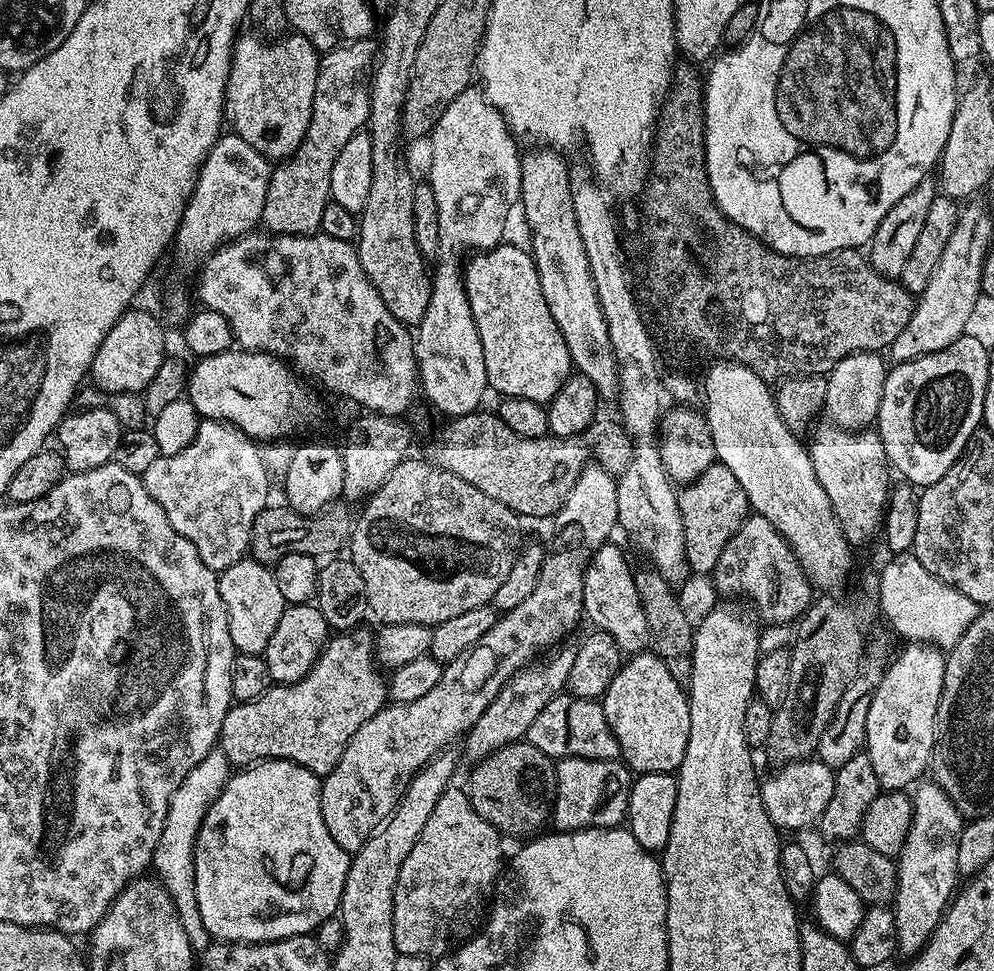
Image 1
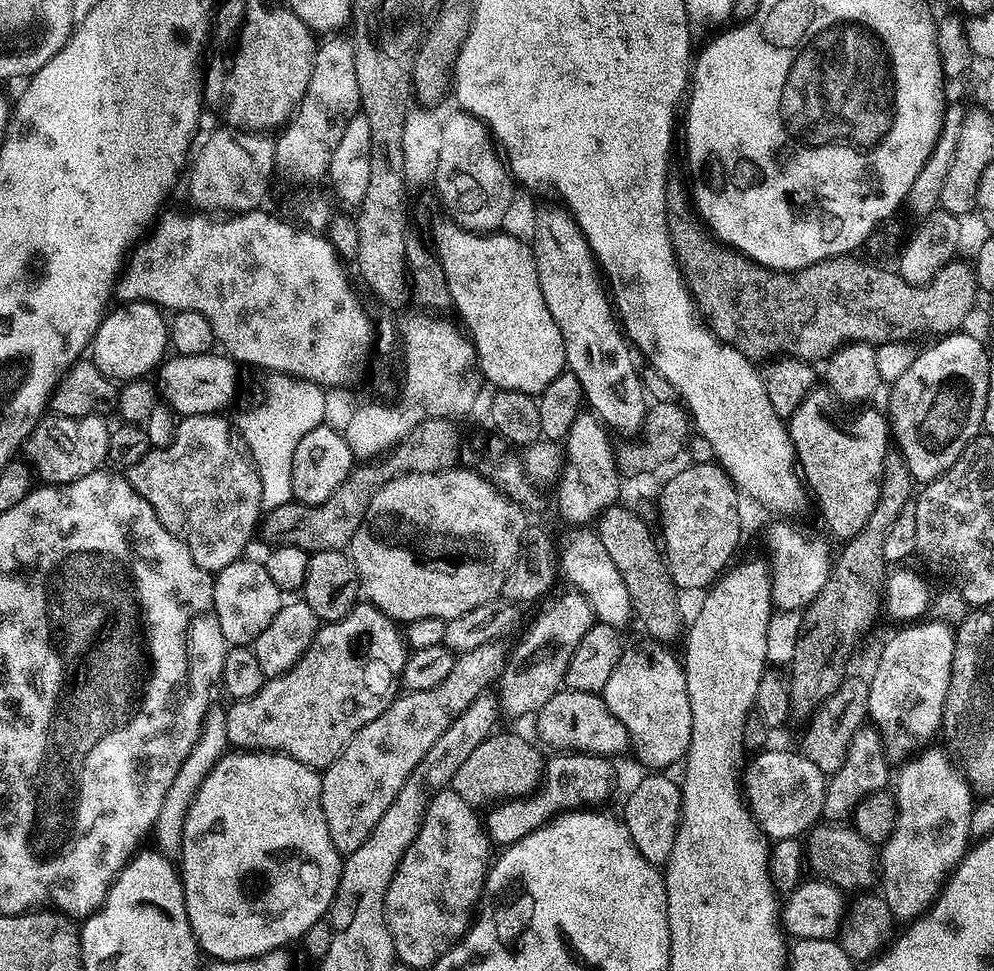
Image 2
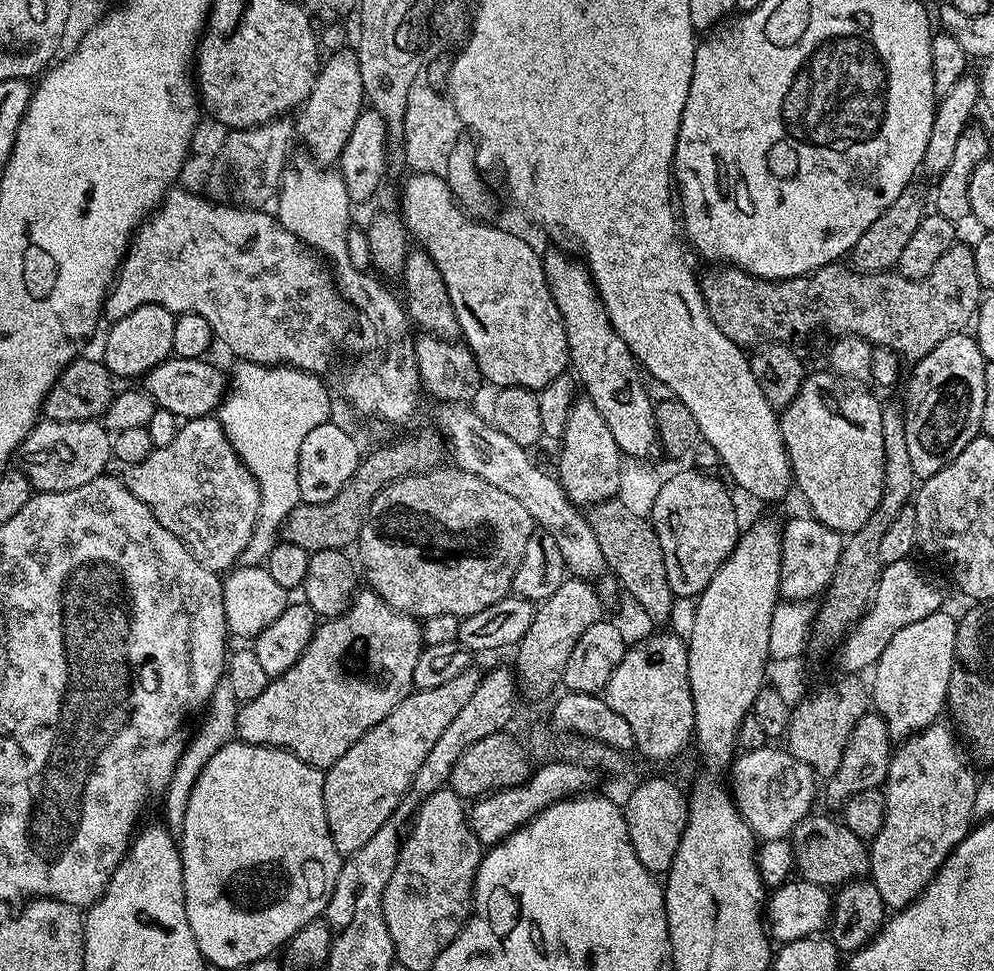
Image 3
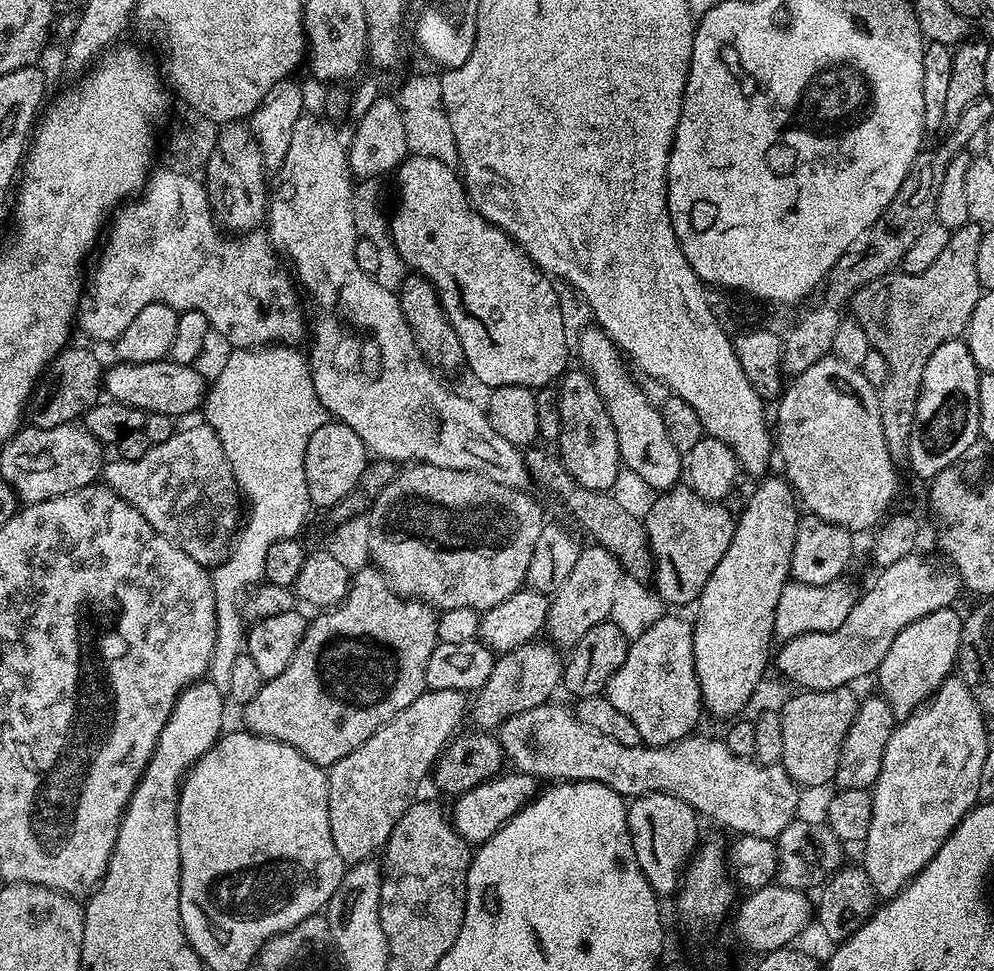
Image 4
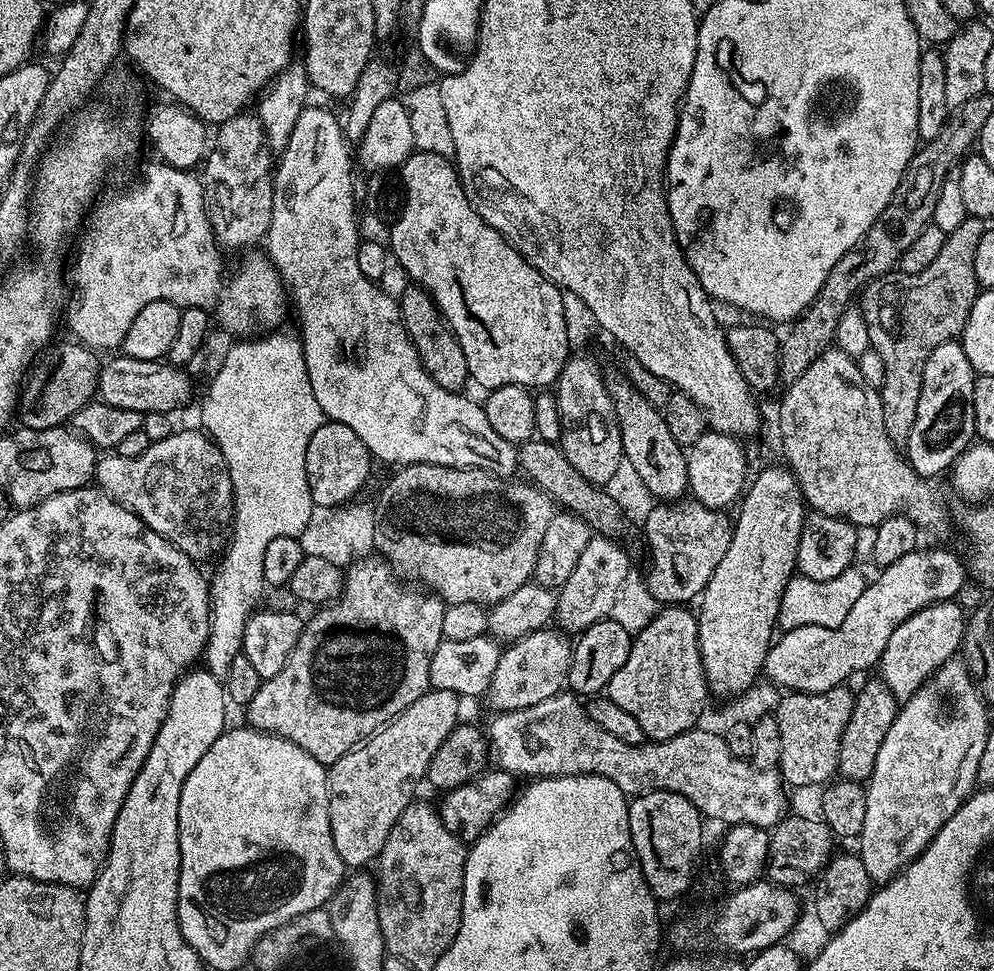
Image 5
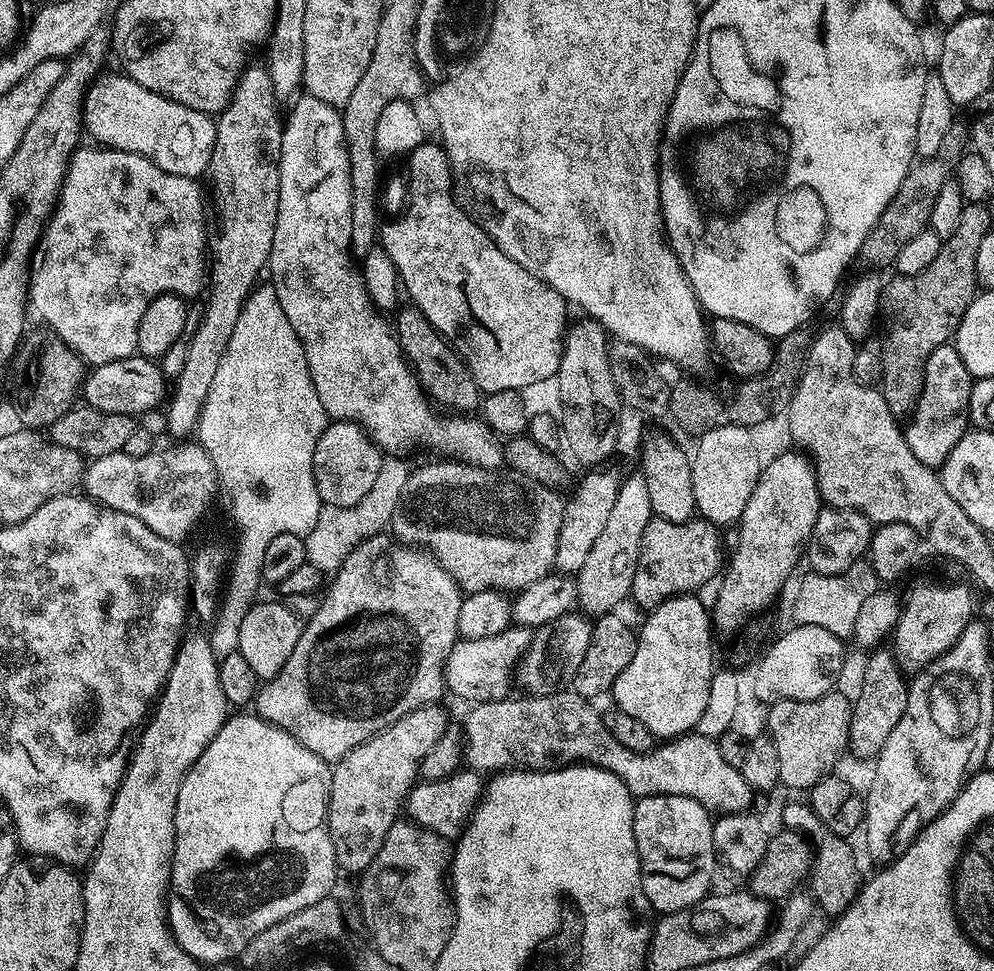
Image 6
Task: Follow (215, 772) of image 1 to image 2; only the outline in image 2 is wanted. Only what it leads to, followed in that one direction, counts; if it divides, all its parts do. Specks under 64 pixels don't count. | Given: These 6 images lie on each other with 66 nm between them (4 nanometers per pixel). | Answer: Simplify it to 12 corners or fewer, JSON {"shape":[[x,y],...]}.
{"shape":[[208,709],[194,750],[166,790],[155,847],[179,853],[200,787],[229,751],[226,711]]}

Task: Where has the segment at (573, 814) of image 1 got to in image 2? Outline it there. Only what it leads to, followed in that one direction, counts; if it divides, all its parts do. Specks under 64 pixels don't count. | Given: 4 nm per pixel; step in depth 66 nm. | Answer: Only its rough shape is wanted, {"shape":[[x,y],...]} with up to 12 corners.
{"shape":[[561,752],[523,800],[487,809],[493,845],[611,798],[609,757]]}

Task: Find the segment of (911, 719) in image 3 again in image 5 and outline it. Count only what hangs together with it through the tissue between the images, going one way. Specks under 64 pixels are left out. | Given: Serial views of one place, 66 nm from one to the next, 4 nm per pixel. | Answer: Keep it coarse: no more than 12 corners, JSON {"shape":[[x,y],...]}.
{"shape":[[951,600],[894,630],[878,676],[909,700],[961,651]]}

